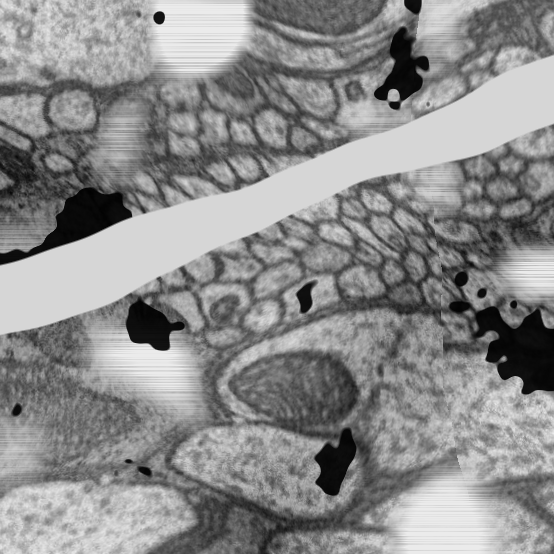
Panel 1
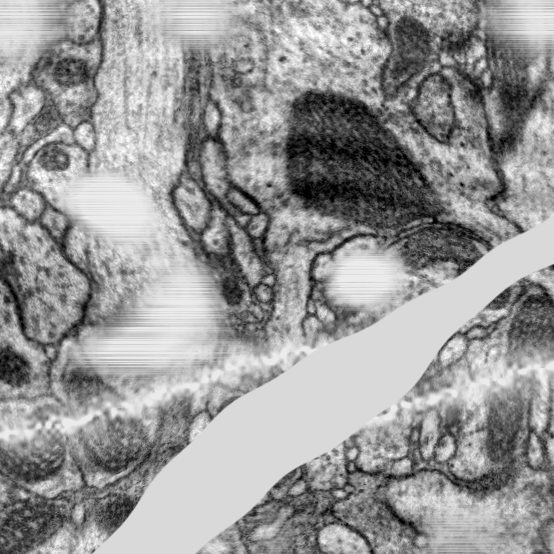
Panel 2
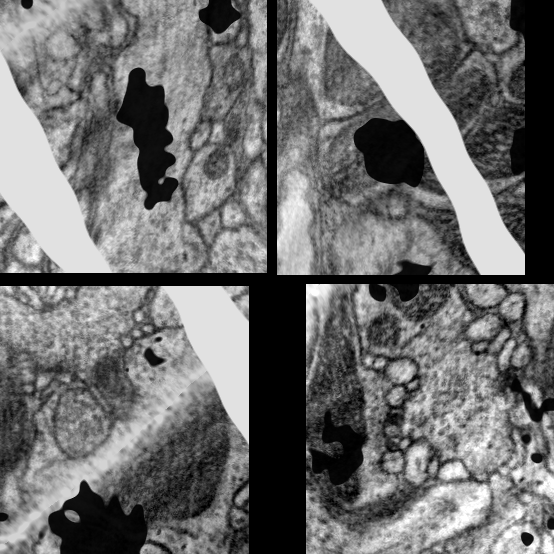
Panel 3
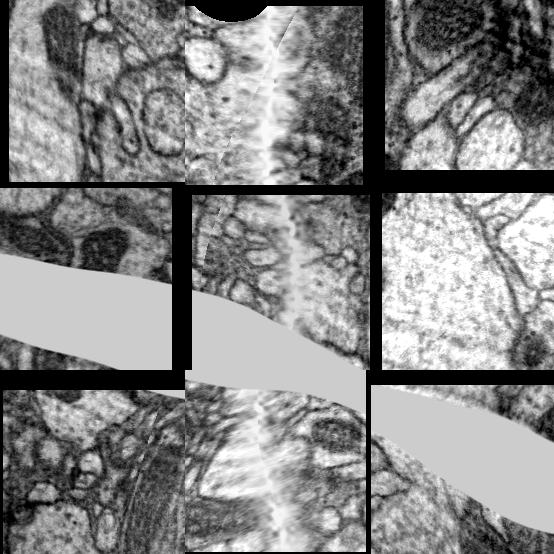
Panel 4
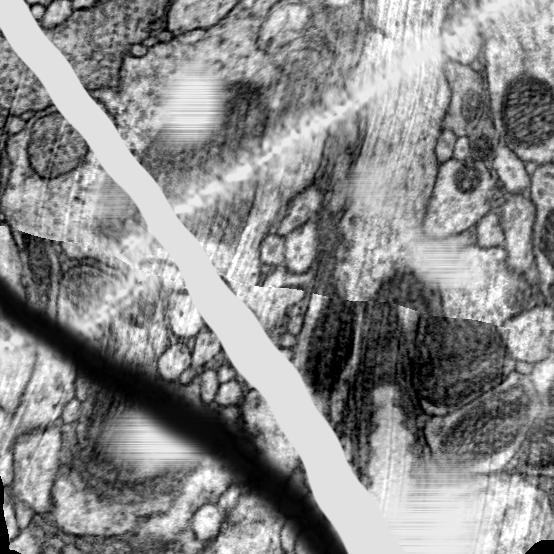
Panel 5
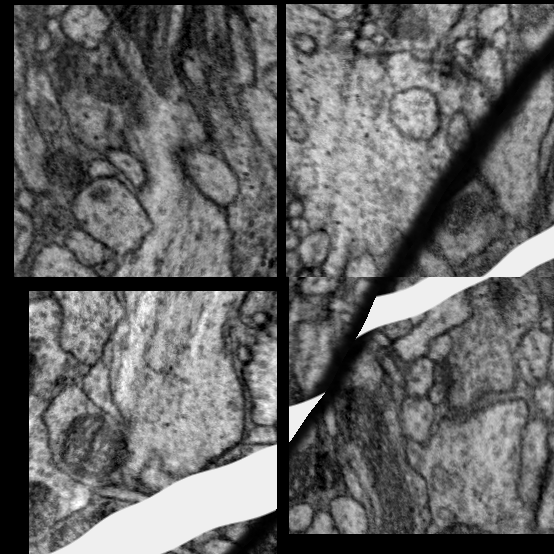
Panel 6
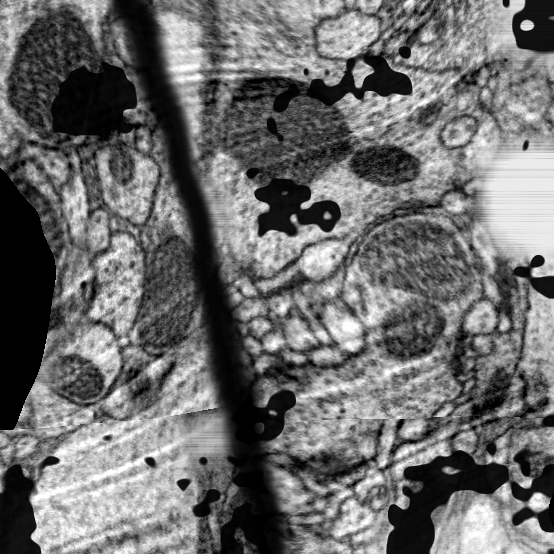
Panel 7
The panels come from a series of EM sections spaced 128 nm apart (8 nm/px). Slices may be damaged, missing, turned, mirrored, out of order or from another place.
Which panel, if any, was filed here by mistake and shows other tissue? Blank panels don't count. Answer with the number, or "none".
1

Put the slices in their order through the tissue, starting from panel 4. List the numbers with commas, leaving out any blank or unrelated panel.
4, 6, 2, 3, 5, 7

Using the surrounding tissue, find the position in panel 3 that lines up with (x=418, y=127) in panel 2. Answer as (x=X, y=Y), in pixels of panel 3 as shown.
(x=97, y=441)

